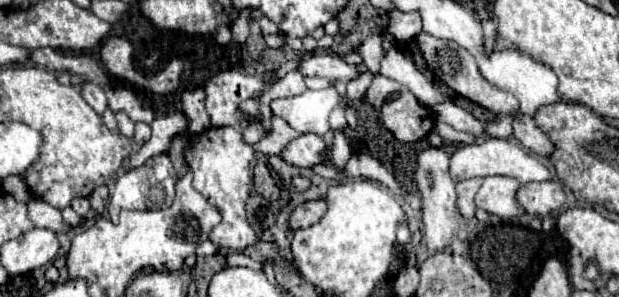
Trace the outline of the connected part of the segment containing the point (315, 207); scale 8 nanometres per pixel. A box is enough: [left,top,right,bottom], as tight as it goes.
[289,199,327,229]

